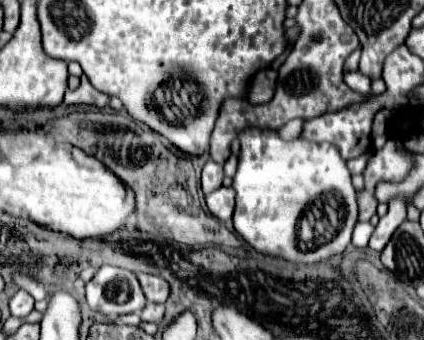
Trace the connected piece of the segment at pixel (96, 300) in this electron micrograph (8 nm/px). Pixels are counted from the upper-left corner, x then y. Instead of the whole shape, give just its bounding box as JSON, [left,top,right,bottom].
[86,265,146,319]

